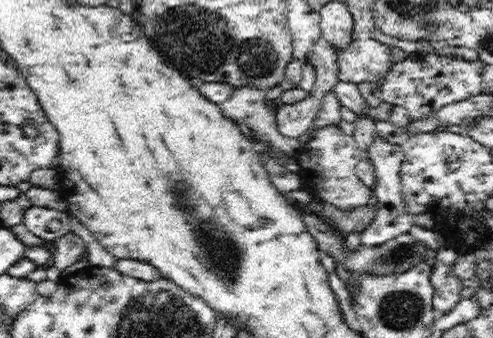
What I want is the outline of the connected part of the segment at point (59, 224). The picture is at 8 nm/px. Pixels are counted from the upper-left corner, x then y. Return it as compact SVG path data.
M31 206L25 210L24 223L37 238L52 243L54 243L55 240L59 240L61 236L65 236L65 234L69 234L69 232L71 232L67 213L65 213L65 211L52 208Z

